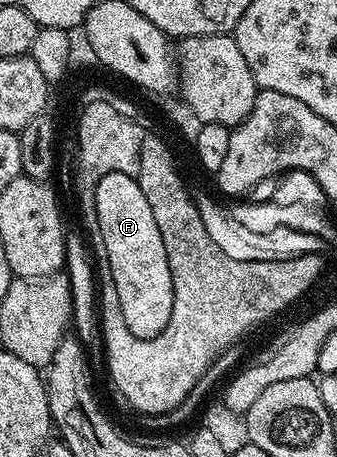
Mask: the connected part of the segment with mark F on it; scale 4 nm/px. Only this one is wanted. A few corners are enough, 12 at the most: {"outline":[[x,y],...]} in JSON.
{"outline":[[132,174],[95,202],[125,327],[161,335],[173,279],[153,210]]}

